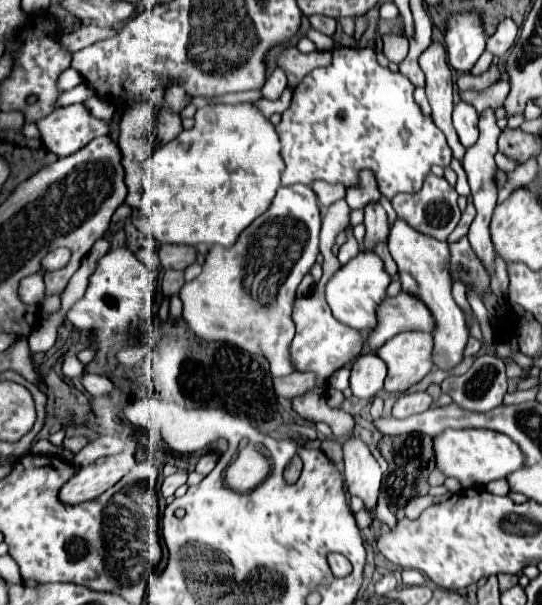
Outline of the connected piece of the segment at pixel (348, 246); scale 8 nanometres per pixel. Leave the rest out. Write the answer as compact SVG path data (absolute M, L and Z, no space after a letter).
M352 227L346 229L346 243L340 247L340 253L338 253L338 259L342 265L346 265L346 261L350 261L352 257L358 255L358 241L354 239L352 235Z

